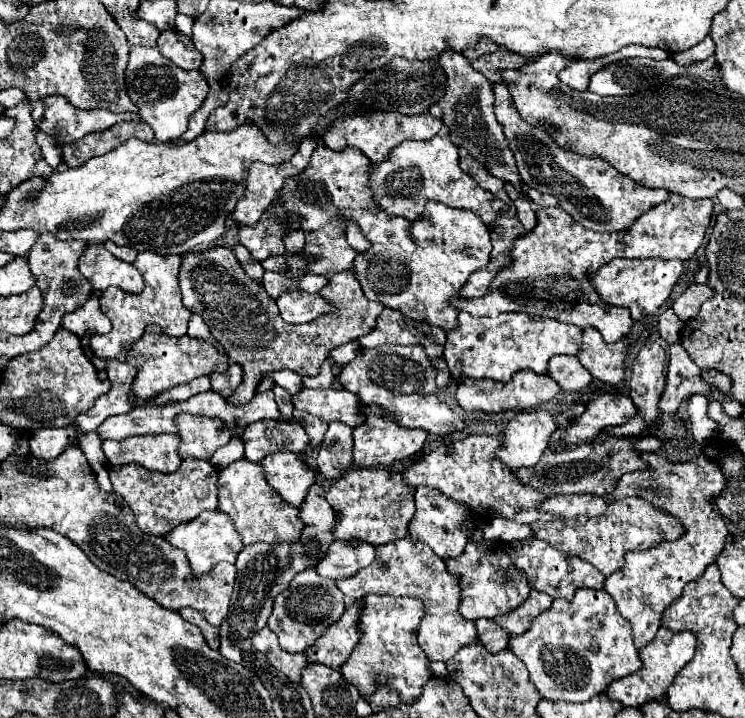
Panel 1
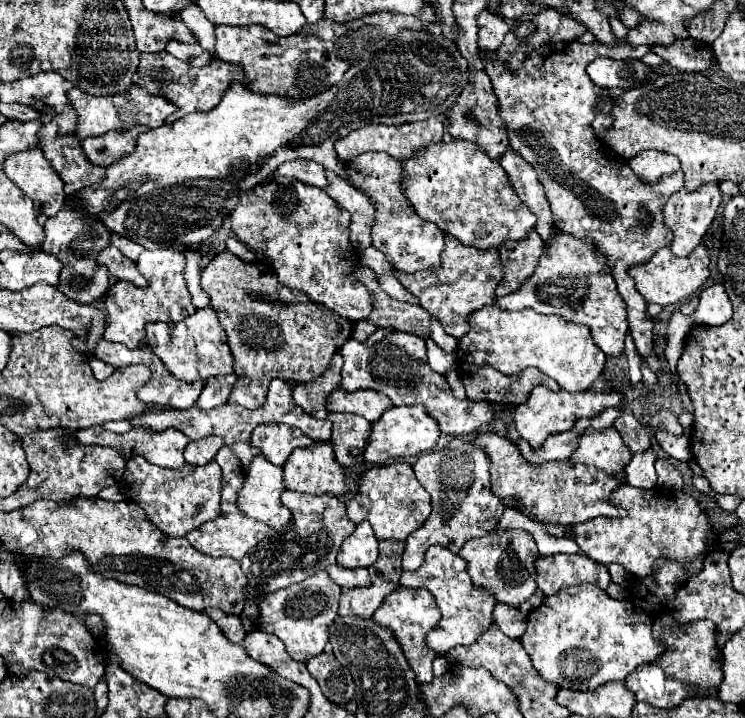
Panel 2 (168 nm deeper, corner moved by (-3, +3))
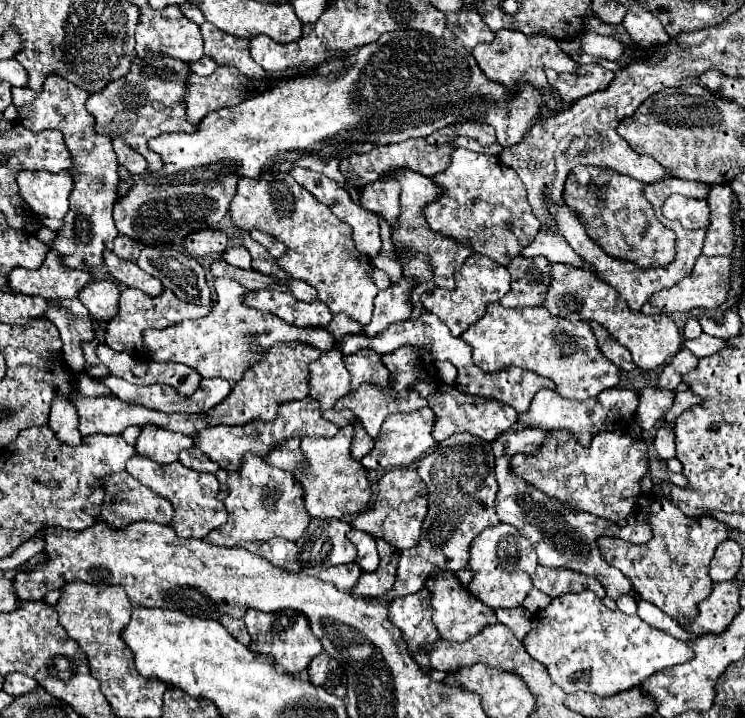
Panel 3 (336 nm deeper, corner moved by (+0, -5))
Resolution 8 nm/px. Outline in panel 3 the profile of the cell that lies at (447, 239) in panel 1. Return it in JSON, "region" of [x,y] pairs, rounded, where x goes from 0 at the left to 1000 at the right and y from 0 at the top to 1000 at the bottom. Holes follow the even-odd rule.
{"region":[[[632,354],[611,382],[611,401],[584,401],[579,407],[570,407],[565,409],[565,423],[573,435],[589,440],[611,468],[619,468],[651,437],[654,423],[667,421],[672,412],[683,407],[683,393],[683,379],[675,370],[667,370],[664,365],[659,365],[659,359],[651,359],[646,354]]]}

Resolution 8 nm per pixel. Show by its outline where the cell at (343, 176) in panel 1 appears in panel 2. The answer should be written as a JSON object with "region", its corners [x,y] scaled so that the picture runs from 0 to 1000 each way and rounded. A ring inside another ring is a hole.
{"region":[[[491,212],[462,231],[475,259],[505,279],[505,312],[499,315],[499,343],[515,351],[526,362],[526,370],[532,370],[532,376],[556,382],[561,376],[574,376],[574,373],[593,368],[591,354],[596,348],[599,326],[585,312],[566,306],[556,295],[553,284],[542,273],[540,228],[542,226],[515,212]]]}

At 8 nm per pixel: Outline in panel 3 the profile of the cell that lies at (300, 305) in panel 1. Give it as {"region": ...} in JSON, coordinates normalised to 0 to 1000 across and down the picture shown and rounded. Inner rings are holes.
{"region":[[[388,240],[353,242],[348,251],[323,248],[323,253],[318,259],[318,270],[307,287],[307,298],[310,298],[310,309],[315,312],[315,318],[332,320],[332,323],[345,318],[350,323],[364,326],[374,337],[380,337],[385,348],[380,357],[372,359],[372,370],[377,376],[383,376],[388,382],[388,387],[399,387],[399,390],[407,390],[415,398],[420,398],[426,404],[426,418],[436,421],[442,426],[444,437],[463,435],[471,446],[485,448],[485,451],[495,451],[495,443],[501,437],[501,418],[509,407],[509,401],[498,390],[501,370],[495,368],[495,359],[490,359],[477,345],[474,331],[471,331],[471,315],[458,309],[452,301],[447,301],[444,292],[436,284],[426,281],[426,276],[420,276],[409,262],[404,262],[391,248]]]}

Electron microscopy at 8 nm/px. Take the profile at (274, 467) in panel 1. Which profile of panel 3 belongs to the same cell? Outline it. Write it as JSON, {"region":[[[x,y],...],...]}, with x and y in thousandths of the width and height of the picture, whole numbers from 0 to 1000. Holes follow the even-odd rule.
{"region":[[[471,593],[458,596],[447,610],[407,610],[404,630],[412,649],[393,655],[393,666],[404,674],[407,699],[417,719],[423,721],[463,721],[485,713],[495,694],[498,677],[490,652],[468,635],[468,618],[474,610]]]}

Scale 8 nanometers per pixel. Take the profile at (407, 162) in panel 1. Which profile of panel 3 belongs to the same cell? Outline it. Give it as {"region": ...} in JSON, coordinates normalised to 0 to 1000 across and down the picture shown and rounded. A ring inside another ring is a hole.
{"region":[[[611,206],[600,237],[584,242],[579,251],[592,265],[589,276],[565,292],[579,320],[608,331],[621,343],[632,343],[635,351],[659,359],[670,370],[683,370],[683,365],[699,354],[726,320],[726,309],[707,281],[699,248],[689,234],[675,226],[670,228],[670,217]]]}

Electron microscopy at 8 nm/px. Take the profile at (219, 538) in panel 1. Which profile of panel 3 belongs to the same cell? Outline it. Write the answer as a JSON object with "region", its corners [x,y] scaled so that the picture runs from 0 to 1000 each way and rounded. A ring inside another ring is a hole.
{"region":[[[329,632],[321,655],[291,655],[289,663],[297,677],[307,680],[307,691],[299,696],[307,721],[297,735],[272,749],[278,758],[310,763],[329,755],[358,755],[372,747],[399,752],[409,741],[415,730],[415,716],[409,716],[409,705],[404,702],[404,680],[399,677],[399,671],[393,671],[391,657],[366,652],[342,632]],[[350,677],[366,677],[377,688],[377,694],[372,696],[372,710],[356,710],[350,705]]]}

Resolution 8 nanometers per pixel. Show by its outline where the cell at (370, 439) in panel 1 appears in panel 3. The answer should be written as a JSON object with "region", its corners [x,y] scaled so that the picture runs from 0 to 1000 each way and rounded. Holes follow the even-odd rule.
{"region":[[[573,565],[549,577],[525,577],[514,593],[509,607],[503,610],[503,624],[485,641],[490,655],[528,655],[528,652],[544,652],[554,643],[565,641],[587,616],[581,610],[581,588],[584,577]]]}

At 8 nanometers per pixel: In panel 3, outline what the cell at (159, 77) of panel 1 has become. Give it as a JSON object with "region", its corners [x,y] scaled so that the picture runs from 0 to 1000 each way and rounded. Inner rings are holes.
{"region":[[[291,92],[291,97],[281,109],[259,103],[259,106],[251,109],[251,114],[248,114],[248,131],[246,131],[246,142],[248,142],[248,150],[251,150],[251,167],[256,173],[264,173],[278,156],[323,145],[326,139],[332,139],[337,134],[345,134],[356,123],[358,123],[356,114],[326,109],[326,103],[318,100],[313,92]]]}

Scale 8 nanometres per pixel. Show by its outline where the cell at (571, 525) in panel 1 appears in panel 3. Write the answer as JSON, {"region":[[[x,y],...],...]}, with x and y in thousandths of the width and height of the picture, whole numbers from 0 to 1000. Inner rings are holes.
{"region":[[[879,694],[874,699],[868,727],[877,730],[877,749],[868,758],[844,758],[834,749],[807,747],[801,752],[807,774],[847,808],[852,825],[863,836],[885,844],[903,864],[911,858],[930,858],[936,852],[936,838],[949,833],[957,819],[952,783],[962,758],[979,747],[979,733],[952,719],[925,721],[895,694]]]}

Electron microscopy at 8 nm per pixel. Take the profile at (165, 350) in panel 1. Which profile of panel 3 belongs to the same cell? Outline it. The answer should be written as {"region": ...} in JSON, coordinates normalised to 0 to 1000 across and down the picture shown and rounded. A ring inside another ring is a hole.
{"region":[[[291,387],[289,390],[291,418],[286,432],[267,443],[267,446],[248,446],[221,460],[195,460],[192,462],[192,485],[200,501],[208,504],[240,504],[248,507],[270,521],[270,526],[302,526],[307,532],[321,532],[326,518],[340,510],[350,496],[345,490],[345,479],[350,485],[361,485],[369,476],[380,474],[407,474],[428,487],[442,487],[447,482],[447,468],[436,457],[393,457],[383,451],[369,437],[358,437],[350,432],[340,432],[323,423],[323,415],[334,407],[321,398],[310,387]]]}

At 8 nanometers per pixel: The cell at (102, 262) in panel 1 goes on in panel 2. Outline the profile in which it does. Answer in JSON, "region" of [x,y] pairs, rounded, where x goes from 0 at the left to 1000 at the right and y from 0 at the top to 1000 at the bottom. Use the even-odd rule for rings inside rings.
{"region":[[[156,343],[140,345],[140,348],[132,354],[132,362],[129,362],[129,365],[137,368],[137,370],[142,370],[142,373],[148,376],[148,382],[156,384],[158,390],[172,390],[172,393],[183,396],[185,401],[199,398],[199,390],[185,379],[183,368],[180,368],[174,359],[169,359]]]}

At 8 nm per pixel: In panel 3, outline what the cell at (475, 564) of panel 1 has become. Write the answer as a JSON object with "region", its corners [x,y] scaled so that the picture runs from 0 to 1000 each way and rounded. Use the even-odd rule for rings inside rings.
{"region":[[[670,730],[662,735],[648,738],[632,755],[632,777],[627,794],[635,797],[635,808],[630,811],[632,827],[638,827],[646,838],[656,847],[694,847],[707,833],[710,822],[715,819],[713,802],[721,788],[721,772],[707,749],[697,744],[683,730]]]}

